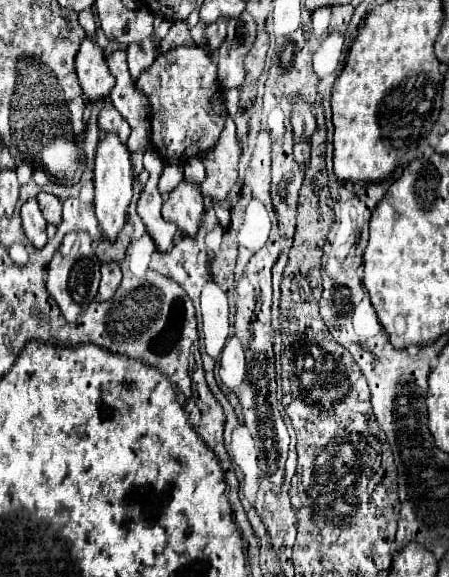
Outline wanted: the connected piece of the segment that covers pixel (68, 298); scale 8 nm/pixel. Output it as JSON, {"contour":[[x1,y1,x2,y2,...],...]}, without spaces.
{"contour":[[68,232,46,270,48,270,46,286,50,296,60,306,64,318,68,322,76,322,84,306,88,306,98,294,98,282,100,282,100,262,96,258,88,232]]}

